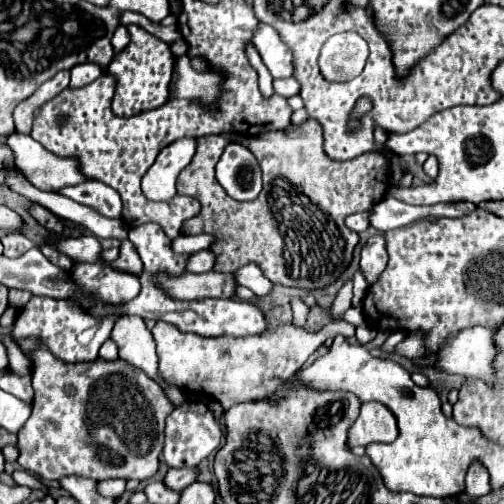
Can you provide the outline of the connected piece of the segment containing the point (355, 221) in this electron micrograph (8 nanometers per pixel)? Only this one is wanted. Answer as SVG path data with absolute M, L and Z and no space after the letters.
M354 213L354 215L346 217L346 225L348 225L352 231L356 231L356 233L366 231L366 229L370 227L370 223L368 223L368 213Z

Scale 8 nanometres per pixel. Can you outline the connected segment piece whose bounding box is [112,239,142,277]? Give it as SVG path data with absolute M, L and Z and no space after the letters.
M124 239L120 245L120 257L112 263L114 269L120 269L120 271L128 271L132 275L138 275L140 277L140 271L142 271L142 263L140 263L140 257L136 253L136 247Z

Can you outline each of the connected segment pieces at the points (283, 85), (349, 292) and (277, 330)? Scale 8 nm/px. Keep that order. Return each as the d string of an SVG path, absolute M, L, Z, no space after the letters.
M290 77L290 79L276 79L274 81L274 91L288 99L288 97L300 93L300 83L294 77Z
M349 279L340 289L332 304L333 313L344 313L350 306L353 298L353 280Z
M158 321L152 329L160 359L160 375L168 379L168 383L184 387L184 391L206 393L206 397L220 401L224 411L234 403L264 399L276 391L282 381L292 377L328 337L340 334L352 337L355 327L345 321L331 321L324 329L310 333L296 325L276 325L260 335L244 337L200 337L194 333L182 333L164 321Z

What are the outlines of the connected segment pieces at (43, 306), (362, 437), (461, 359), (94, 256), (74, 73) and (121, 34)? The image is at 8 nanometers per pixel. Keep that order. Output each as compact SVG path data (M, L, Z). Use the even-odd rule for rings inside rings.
M32 297L30 303L22 307L14 321L14 331L12 337L32 337L38 335L42 343L48 345L48 349L62 361L66 363L80 363L80 361L94 361L98 357L100 345L108 339L112 331L112 323L118 317L110 319L94 319L88 313L80 311L80 307L72 301L58 301L58 299L48 299L48 297Z
M362 403L360 415L348 431L348 445L370 445L370 443L392 443L398 437L396 417L382 403Z
M472 327L472 331L460 331L460 335L452 337L452 343L444 347L440 359L436 361L436 369L444 369L448 373L482 377L488 383L494 383L492 359L496 355L496 347L492 347L492 337L496 333L486 327Z
M84 235L80 239L62 239L56 241L60 251L66 251L74 263L96 263L100 261L100 241L92 235Z
M82 63L72 67L70 71L70 87L84 87L98 79L102 75L102 69L96 63Z
M120 25L120 27L116 29L114 37L112 37L112 45L114 45L116 53L120 53L128 43L130 43L130 33L128 33L128 29L126 29L124 25Z

